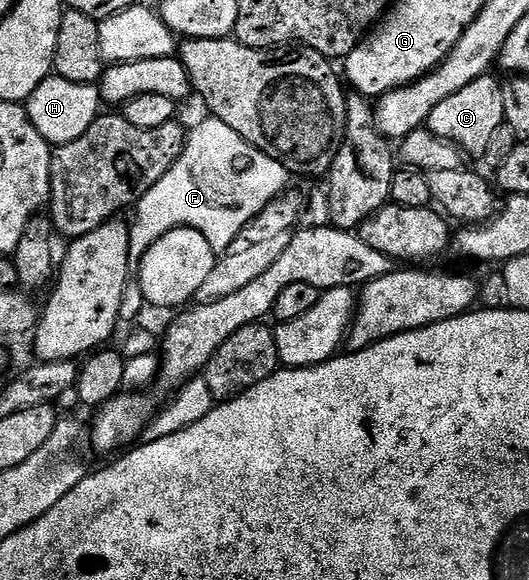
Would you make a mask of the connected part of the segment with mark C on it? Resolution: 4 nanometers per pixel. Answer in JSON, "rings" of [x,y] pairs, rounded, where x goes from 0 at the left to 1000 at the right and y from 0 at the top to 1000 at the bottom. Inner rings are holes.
{"rings":[[[922,128],[902,134],[887,141],[879,155],[864,155],[864,162],[841,169],[834,183],[819,183],[819,197],[811,197],[803,219],[819,231],[826,231],[826,238],[860,248],[870,262],[885,271],[909,272],[924,252],[928,233],[938,228],[940,217],[953,212],[955,183],[947,183],[951,147],[932,133],[934,129]]]}

